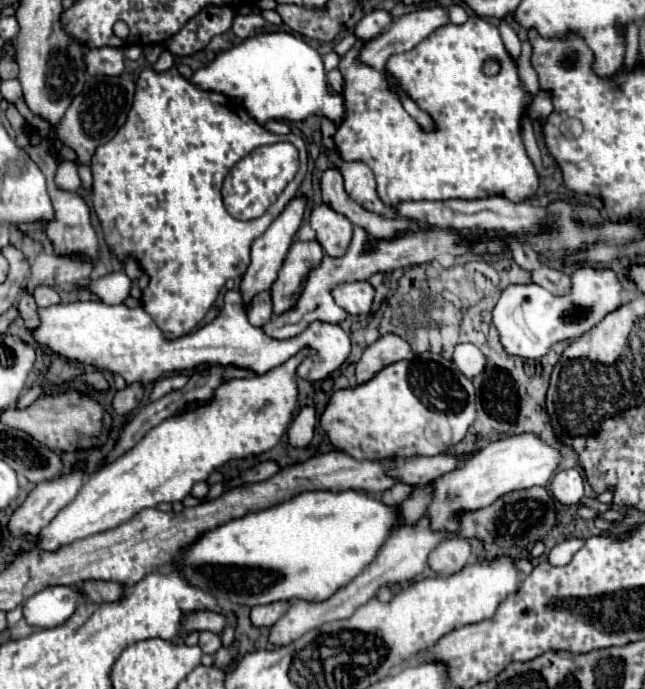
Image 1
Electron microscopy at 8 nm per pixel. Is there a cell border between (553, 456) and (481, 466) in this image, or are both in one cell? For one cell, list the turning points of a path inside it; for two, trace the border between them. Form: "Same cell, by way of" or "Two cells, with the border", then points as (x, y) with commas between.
Same cell, by way of (517, 466)

